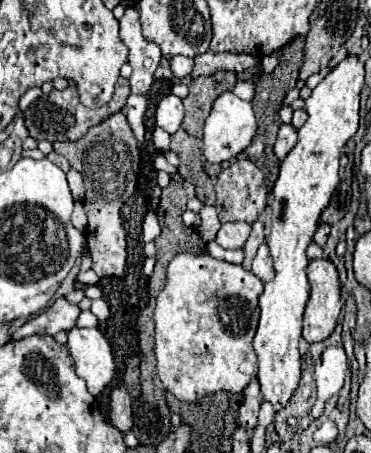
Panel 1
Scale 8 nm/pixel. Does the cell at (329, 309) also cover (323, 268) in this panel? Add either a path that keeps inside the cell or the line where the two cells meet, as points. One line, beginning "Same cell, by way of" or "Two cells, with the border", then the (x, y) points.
Same cell, by way of (330, 307)

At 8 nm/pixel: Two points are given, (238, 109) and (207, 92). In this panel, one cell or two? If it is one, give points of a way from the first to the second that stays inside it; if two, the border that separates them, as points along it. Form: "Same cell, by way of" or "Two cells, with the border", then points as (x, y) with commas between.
Two cells, with the border (202, 139), (204, 123), (209, 117), (213, 102), (219, 97), (219, 94), (233, 91)

